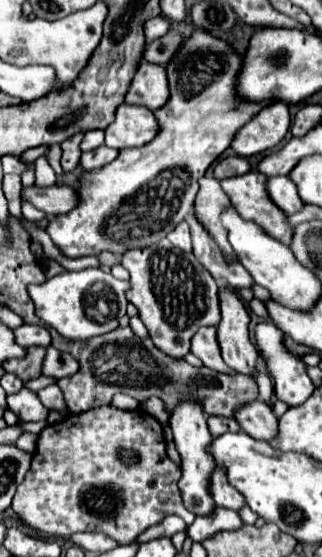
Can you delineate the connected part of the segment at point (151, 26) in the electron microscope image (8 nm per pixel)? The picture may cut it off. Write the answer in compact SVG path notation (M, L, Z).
M164 16L150 18L150 20L144 24L144 34L146 34L148 40L154 40L154 38L158 38L158 36L164 36L168 30L170 30L170 22L168 22Z

